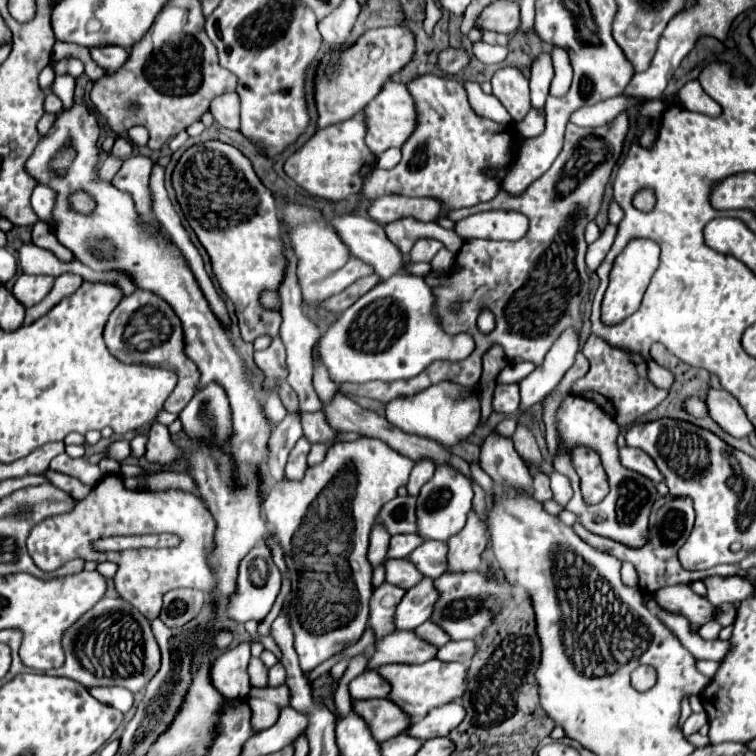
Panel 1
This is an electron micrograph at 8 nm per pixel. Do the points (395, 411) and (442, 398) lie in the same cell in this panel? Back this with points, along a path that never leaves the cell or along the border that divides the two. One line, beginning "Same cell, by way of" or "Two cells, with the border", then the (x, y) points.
Same cell, by way of (420, 414)

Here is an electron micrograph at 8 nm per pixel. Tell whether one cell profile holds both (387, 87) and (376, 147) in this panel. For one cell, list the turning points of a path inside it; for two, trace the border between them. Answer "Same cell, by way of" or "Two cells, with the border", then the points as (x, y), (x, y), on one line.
Same cell, by way of (383, 146)

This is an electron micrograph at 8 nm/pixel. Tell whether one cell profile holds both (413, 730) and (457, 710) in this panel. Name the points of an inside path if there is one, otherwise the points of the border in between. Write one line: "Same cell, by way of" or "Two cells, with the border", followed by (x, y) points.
Same cell, by way of (435, 720)

